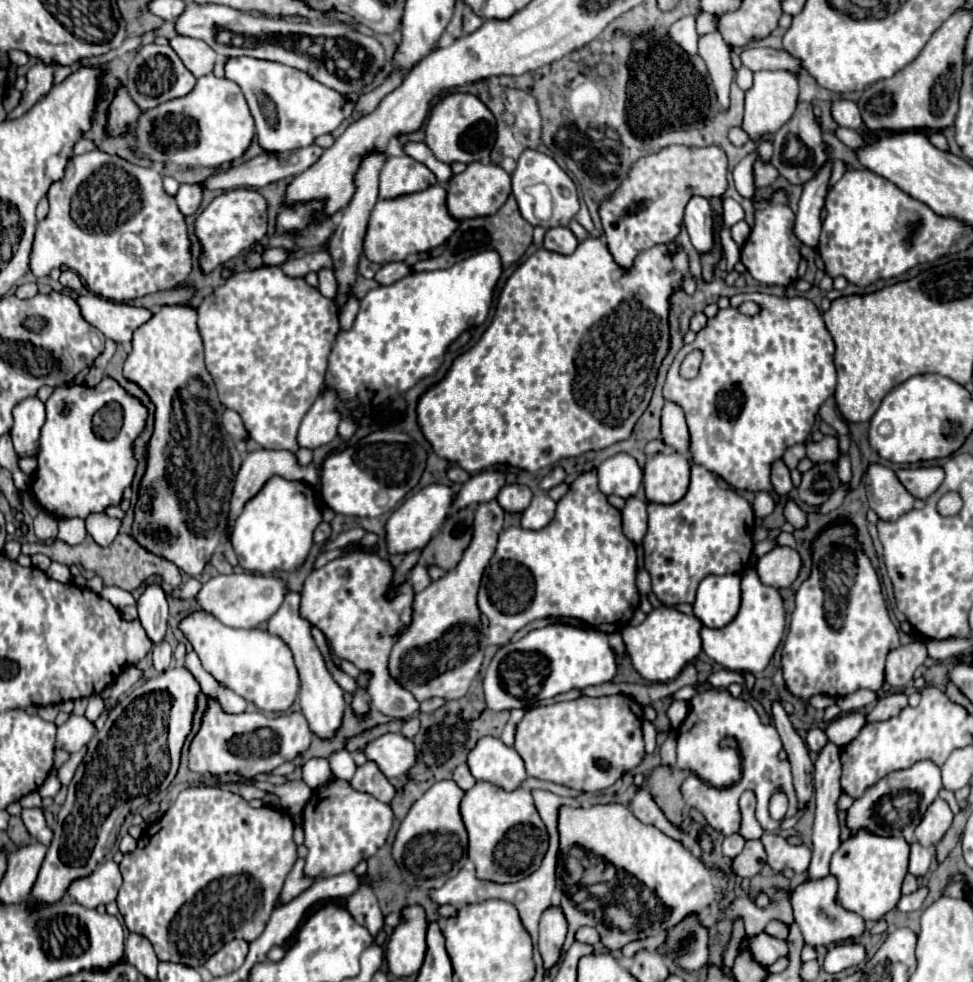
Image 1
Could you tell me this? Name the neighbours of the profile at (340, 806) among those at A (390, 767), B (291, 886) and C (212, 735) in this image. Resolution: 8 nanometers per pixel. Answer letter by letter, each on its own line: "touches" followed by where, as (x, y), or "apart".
A: apart
B: touches (304, 871)
C: apart

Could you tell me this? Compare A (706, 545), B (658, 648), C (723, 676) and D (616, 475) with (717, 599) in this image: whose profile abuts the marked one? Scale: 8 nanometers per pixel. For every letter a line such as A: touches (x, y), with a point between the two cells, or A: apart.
A: touches (708, 575)
B: touches (698, 618)
C: apart
D: apart

